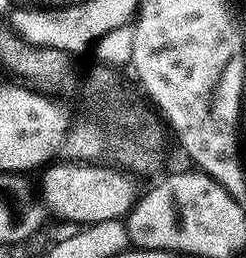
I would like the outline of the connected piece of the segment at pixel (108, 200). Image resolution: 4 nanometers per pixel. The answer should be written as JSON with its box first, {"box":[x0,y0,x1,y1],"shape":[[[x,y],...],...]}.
{"box":[39,160,139,225],"shape":[[[58,160],[42,169],[39,197],[46,211],[65,222],[97,225],[101,221],[122,220],[139,197],[138,179],[116,165],[86,164],[72,160]]]}

